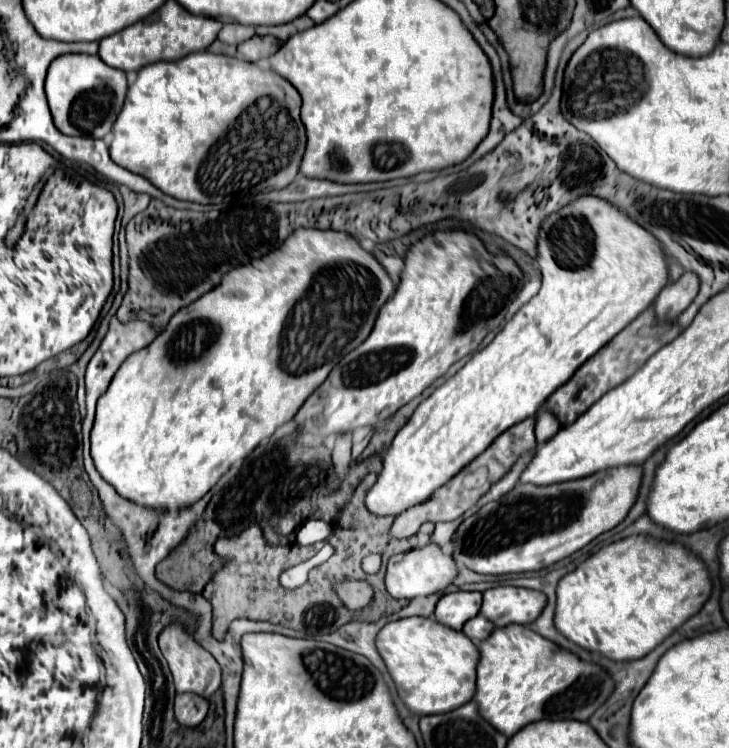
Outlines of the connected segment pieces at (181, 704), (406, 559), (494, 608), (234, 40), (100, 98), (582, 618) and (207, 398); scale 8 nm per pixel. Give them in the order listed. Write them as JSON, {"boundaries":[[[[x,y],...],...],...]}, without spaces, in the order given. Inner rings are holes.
{"boundaries":[[[[178,694],[174,700],[174,714],[182,726],[198,726],[208,712],[208,700],[198,694]]],[[[426,544],[424,548],[414,548],[404,554],[396,554],[388,560],[386,572],[386,590],[392,598],[412,600],[418,596],[430,596],[444,590],[456,578],[456,564],[450,554],[446,554],[436,544]]],[[[498,586],[484,592],[480,614],[496,628],[508,624],[528,624],[538,618],[546,604],[546,596],[516,586]]],[[[224,24],[224,28],[218,34],[218,40],[224,44],[240,44],[248,38],[254,36],[254,28],[252,26],[242,26],[242,24]]],[[[64,54],[58,56],[48,68],[46,96],[54,124],[62,134],[104,138],[122,110],[126,98],[126,74],[104,64],[100,56]]],[[[630,536],[604,546],[558,582],[554,626],[564,638],[588,652],[598,652],[608,660],[620,662],[638,660],[694,616],[708,600],[710,590],[712,584],[706,566],[684,546],[664,544],[648,536]]],[[[296,230],[276,252],[270,252],[260,260],[252,260],[250,264],[228,272],[220,286],[200,296],[200,300],[194,300],[188,308],[176,312],[176,316],[172,316],[168,326],[154,338],[150,346],[128,356],[120,372],[116,372],[116,376],[112,378],[104,396],[100,396],[98,400],[92,434],[96,470],[118,492],[118,496],[144,508],[152,508],[154,512],[180,514],[182,510],[194,506],[230,470],[234,462],[244,460],[264,438],[270,438],[276,428],[290,422],[304,400],[328,378],[336,362],[368,338],[378,310],[394,294],[394,288],[396,286],[392,284],[386,270],[378,264],[378,260],[372,254],[364,252],[352,236],[334,230]]]]}

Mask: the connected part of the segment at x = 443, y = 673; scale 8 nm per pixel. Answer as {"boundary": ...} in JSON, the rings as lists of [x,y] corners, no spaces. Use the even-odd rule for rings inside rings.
{"boundary":[[[400,618],[388,622],[378,632],[376,648],[394,680],[400,700],[410,712],[420,716],[440,714],[472,700],[478,650],[462,632],[438,624],[432,618]]]}

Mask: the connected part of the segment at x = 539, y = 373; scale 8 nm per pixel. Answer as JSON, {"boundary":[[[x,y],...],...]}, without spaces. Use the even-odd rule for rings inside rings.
{"boundary":[[[596,196],[574,200],[542,224],[538,266],[542,272],[540,292],[508,320],[484,350],[476,352],[452,378],[422,400],[410,420],[398,430],[382,458],[378,480],[366,496],[366,508],[372,514],[394,516],[394,498],[412,498],[406,508],[424,502],[436,488],[452,480],[464,466],[480,456],[496,436],[526,418],[536,420],[538,444],[550,440],[560,430],[556,416],[546,410],[550,394],[566,384],[590,356],[644,312],[668,282],[668,268],[654,236],[622,210]]]}

